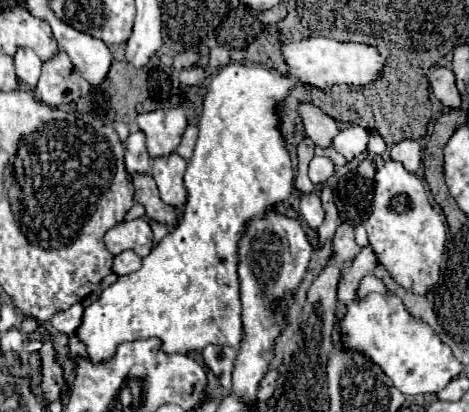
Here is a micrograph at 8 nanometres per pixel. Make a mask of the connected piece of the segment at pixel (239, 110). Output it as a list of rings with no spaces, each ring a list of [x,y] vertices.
[[[277,36],[281,42],[283,42],[283,56],[287,60],[287,64],[291,66],[291,74],[289,76],[279,76],[277,72],[273,70],[265,70],[257,64],[229,64],[225,68],[221,68],[213,78],[211,78],[211,84],[209,84],[209,92],[205,96],[205,104],[203,104],[203,112],[199,116],[199,138],[197,138],[197,144],[195,144],[195,154],[191,158],[191,162],[187,164],[187,172],[185,172],[185,188],[187,188],[187,204],[185,204],[185,212],[181,216],[181,220],[177,222],[175,230],[171,234],[167,234],[153,250],[147,258],[143,258],[143,266],[141,270],[133,272],[133,274],[127,274],[127,276],[119,276],[119,280],[105,288],[103,294],[91,304],[85,308],[85,314],[83,314],[83,324],[77,328],[77,336],[85,342],[87,346],[87,354],[91,356],[91,360],[95,362],[101,362],[101,360],[109,360],[113,354],[115,354],[115,348],[121,344],[121,342],[131,342],[131,340],[145,340],[145,338],[151,338],[151,336],[157,336],[161,338],[163,342],[163,352],[167,354],[175,354],[175,352],[201,352],[207,344],[223,344],[223,346],[239,346],[241,342],[241,336],[243,336],[243,324],[241,324],[241,300],[239,300],[239,276],[237,276],[237,264],[239,264],[239,254],[237,254],[237,244],[241,240],[241,236],[245,234],[245,226],[249,220],[253,218],[265,218],[271,210],[275,210],[275,206],[283,200],[289,198],[291,194],[291,186],[293,186],[293,166],[291,166],[291,158],[285,150],[285,142],[281,142],[281,132],[277,130],[277,106],[287,98],[289,94],[289,88],[297,82],[309,82],[309,84],[317,84],[321,88],[327,88],[327,86],[333,86],[333,84],[355,84],[355,86],[363,86],[363,84],[369,84],[373,80],[379,78],[379,72],[383,70],[383,58],[379,56],[379,52],[373,48],[373,46],[363,46],[363,44],[355,44],[355,42],[335,42],[335,40],[329,40],[329,38],[307,38],[307,40],[299,40],[299,42],[293,42],[293,40],[285,40],[283,36]]]

